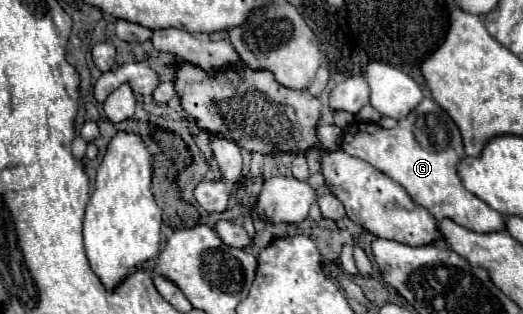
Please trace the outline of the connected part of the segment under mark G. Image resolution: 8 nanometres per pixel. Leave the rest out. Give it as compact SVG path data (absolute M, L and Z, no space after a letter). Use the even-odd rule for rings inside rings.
M424 98L396 128L386 130L372 122L354 122L348 126L340 148L356 158L366 160L394 182L402 184L410 198L424 206L438 222L444 218L472 232L504 230L504 216L492 210L486 202L470 194L456 176L456 164L464 156L462 138L452 118L430 98Z

